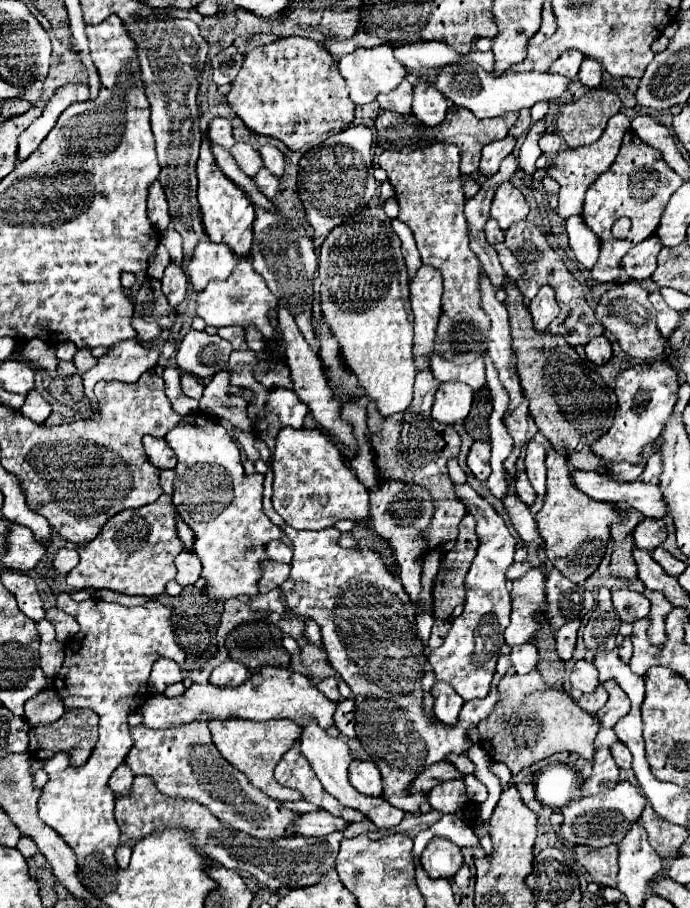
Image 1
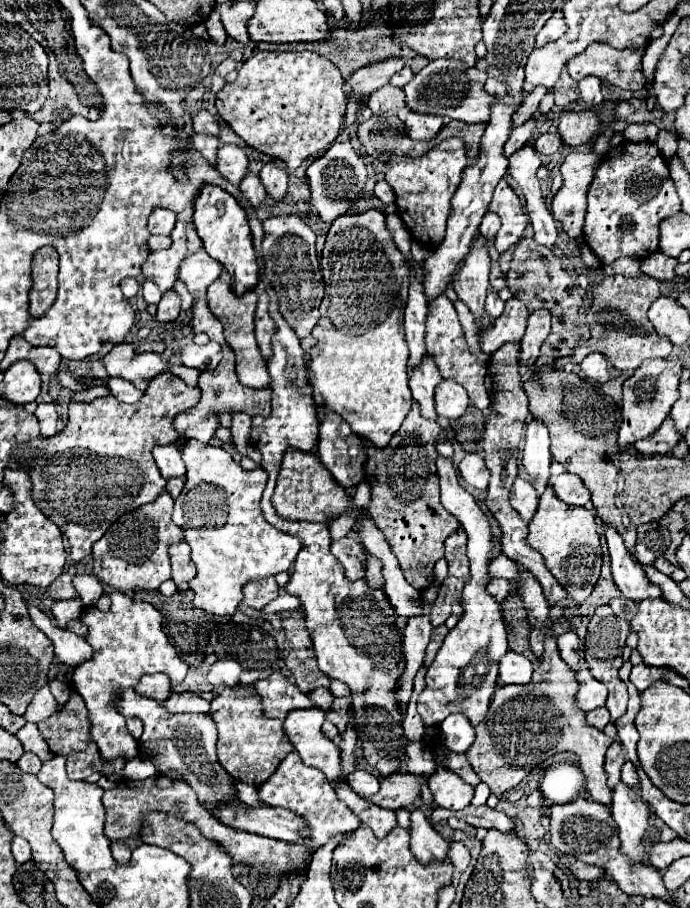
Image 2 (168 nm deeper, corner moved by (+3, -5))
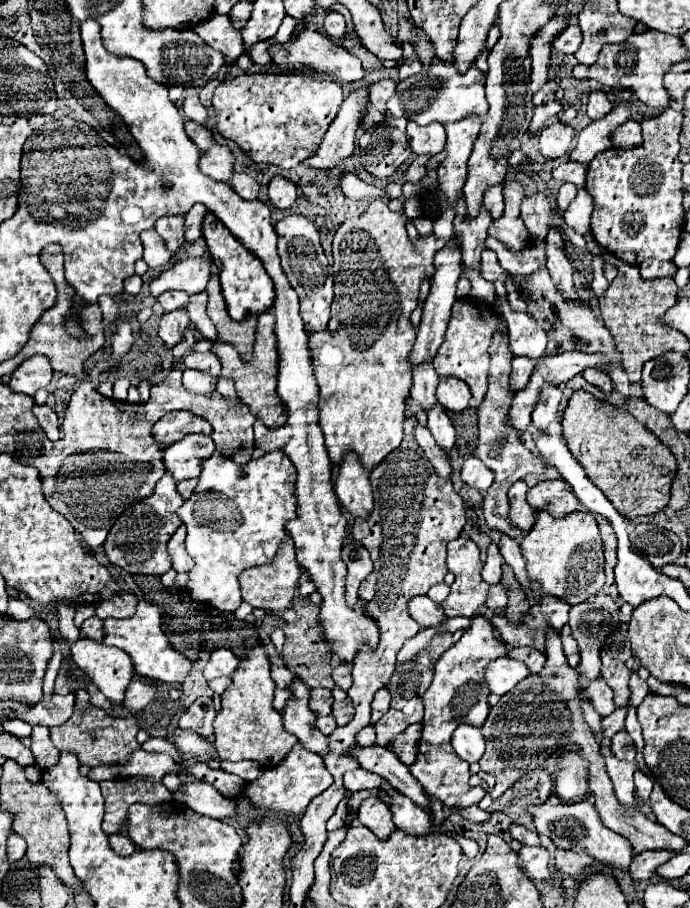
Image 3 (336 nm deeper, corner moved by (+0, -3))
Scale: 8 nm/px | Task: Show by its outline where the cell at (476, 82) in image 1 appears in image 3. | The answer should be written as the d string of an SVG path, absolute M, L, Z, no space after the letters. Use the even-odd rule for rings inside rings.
M436 63L430 69L426 69L418 75L412 75L396 85L396 95L388 101L388 113L392 117L404 117L408 121L414 119L414 123L418 123L418 125L430 125L434 121L450 123L456 119L464 119L468 115L484 117L486 115L486 95L484 95L484 81L482 79L484 77L480 75L480 71L476 67L472 67L466 75L460 75L452 63Z

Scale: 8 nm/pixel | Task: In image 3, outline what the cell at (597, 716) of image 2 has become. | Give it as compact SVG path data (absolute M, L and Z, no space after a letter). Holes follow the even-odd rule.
M620 707L620 709L616 709L612 715L608 715L608 717L604 717L604 719L602 719L604 735L606 735L606 737L614 737L618 731L622 731L622 729L624 729L626 713L628 713L628 707Z

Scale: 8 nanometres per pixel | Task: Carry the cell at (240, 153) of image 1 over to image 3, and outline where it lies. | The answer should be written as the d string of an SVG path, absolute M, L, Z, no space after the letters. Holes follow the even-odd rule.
M214 143L208 151L200 153L200 171L214 181L228 183L234 171L234 157L226 145Z

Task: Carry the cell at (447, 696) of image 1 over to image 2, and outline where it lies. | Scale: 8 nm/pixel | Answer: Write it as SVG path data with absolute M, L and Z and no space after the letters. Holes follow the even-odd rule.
M451 713L441 723L441 733L445 745L455 753L465 753L475 741L475 729L471 727L469 719L465 719L461 713Z

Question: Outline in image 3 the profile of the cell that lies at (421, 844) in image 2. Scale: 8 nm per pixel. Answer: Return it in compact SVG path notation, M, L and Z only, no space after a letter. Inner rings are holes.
M392 793L390 803L392 819L398 829L410 833L410 835L428 835L430 833L430 817L428 813L418 807L412 799L400 793Z

